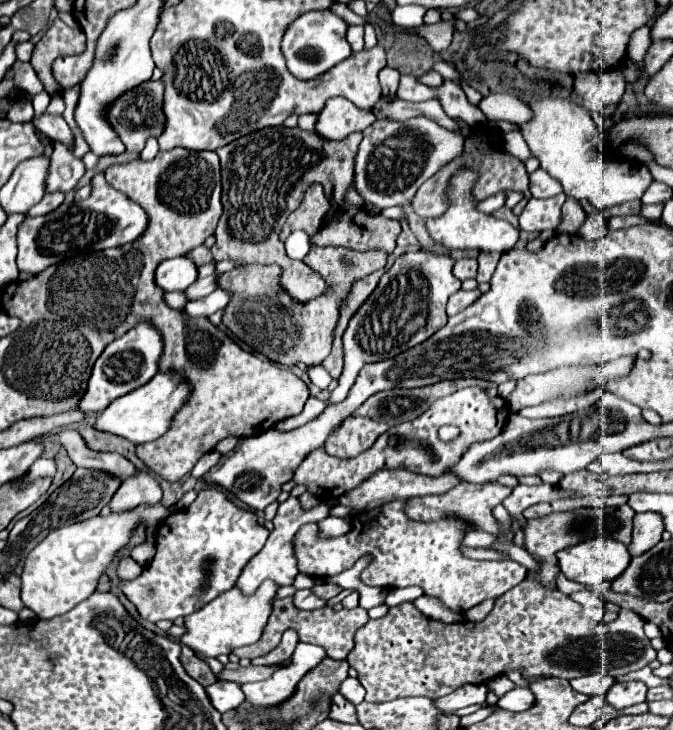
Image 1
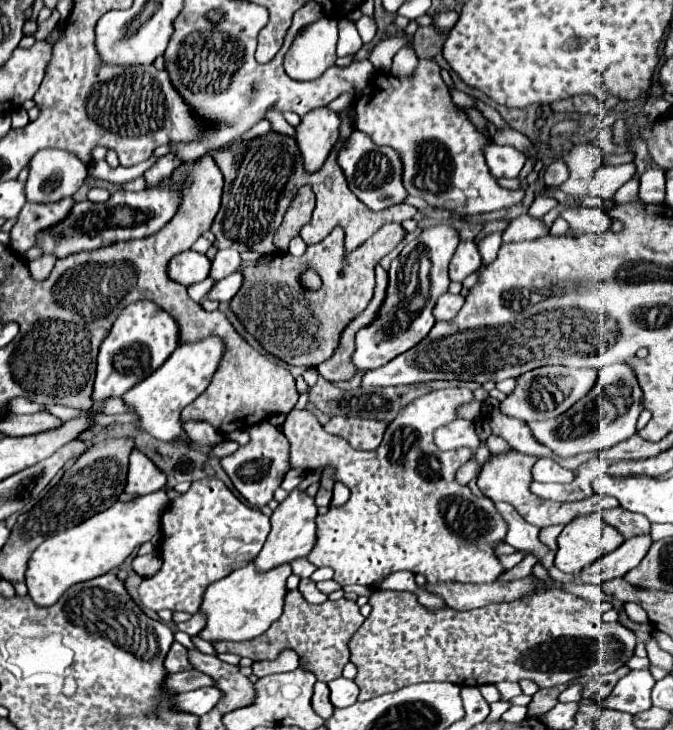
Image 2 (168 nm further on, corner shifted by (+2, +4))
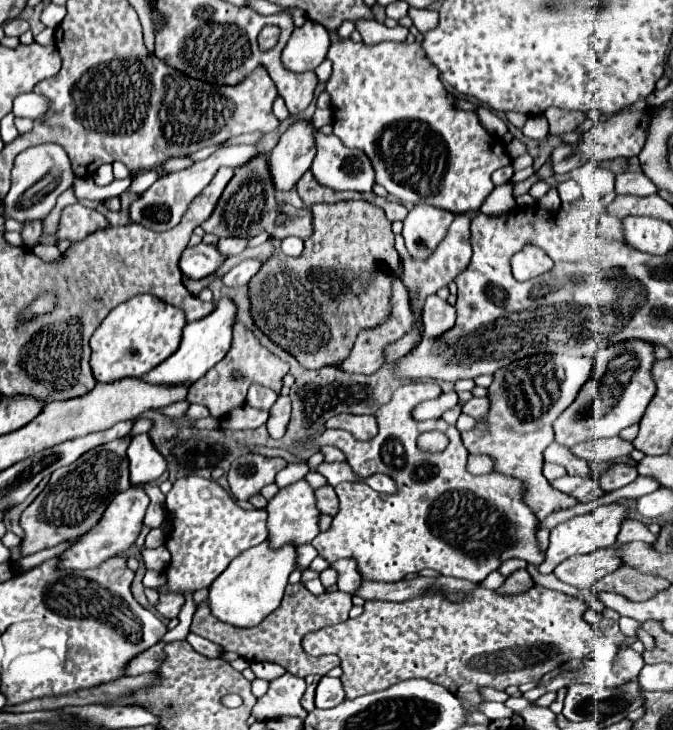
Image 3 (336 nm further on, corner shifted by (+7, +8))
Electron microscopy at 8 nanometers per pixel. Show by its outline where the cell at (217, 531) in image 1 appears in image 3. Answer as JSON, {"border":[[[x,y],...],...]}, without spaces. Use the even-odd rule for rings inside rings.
{"border":[[[181,477],[173,483],[173,489],[167,493],[167,517],[169,517],[169,535],[165,541],[165,547],[171,553],[171,563],[167,565],[167,573],[165,573],[165,585],[157,587],[157,593],[165,593],[165,591],[177,591],[179,595],[185,595],[187,591],[195,593],[199,589],[209,587],[227,567],[229,563],[241,555],[243,551],[263,543],[267,539],[267,527],[265,527],[265,519],[267,519],[267,511],[265,509],[241,509],[235,499],[213,479],[203,479],[203,477]]]}

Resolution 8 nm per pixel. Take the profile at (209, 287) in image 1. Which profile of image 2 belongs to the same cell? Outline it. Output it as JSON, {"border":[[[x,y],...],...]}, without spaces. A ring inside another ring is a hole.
{"border":[[[220,249],[212,261],[212,269],[210,269],[210,277],[220,281],[226,275],[234,273],[236,267],[240,265],[240,253],[236,249]]]}

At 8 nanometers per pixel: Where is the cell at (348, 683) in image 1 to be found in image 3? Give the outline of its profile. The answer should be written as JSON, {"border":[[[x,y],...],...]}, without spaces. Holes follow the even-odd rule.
{"border":[[[321,677],[319,685],[317,685],[317,695],[315,695],[315,705],[319,709],[329,709],[335,707],[337,703],[341,703],[345,699],[345,691],[343,691],[343,683],[339,679],[333,677]]]}

